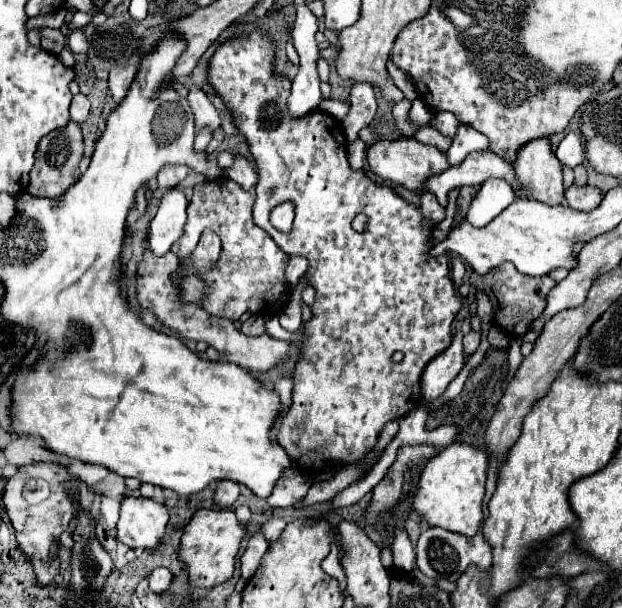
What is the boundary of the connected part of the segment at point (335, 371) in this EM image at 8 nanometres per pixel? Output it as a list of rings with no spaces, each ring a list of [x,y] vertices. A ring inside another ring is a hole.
[[[260,30],[248,38],[224,42],[210,60],[208,82],[230,108],[258,166],[254,222],[272,236],[282,252],[308,260],[304,280],[316,290],[316,300],[312,304],[312,318],[302,324],[304,340],[294,370],[292,406],[282,418],[278,440],[296,458],[300,472],[318,474],[326,466],[360,460],[376,444],[386,422],[398,420],[422,404],[420,376],[426,364],[450,346],[452,322],[462,302],[450,278],[448,256],[430,258],[434,224],[426,222],[422,210],[402,200],[392,188],[380,186],[362,170],[350,168],[342,126],[324,112],[312,112],[304,120],[288,120],[284,108],[290,80],[274,74],[274,50],[274,42]],[[284,202],[292,202],[296,212],[292,232],[288,234],[276,230],[268,220],[272,208]],[[358,212],[368,216],[368,230],[364,234],[354,232],[350,226]],[[394,352],[404,354],[400,364],[392,360]]]

